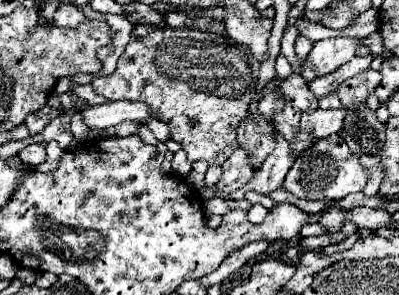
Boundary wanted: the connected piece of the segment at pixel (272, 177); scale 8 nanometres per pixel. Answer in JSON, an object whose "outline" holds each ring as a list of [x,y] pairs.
{"outline":[[[275,133],[275,141],[277,141],[275,149],[267,155],[261,169],[255,173],[253,183],[247,183],[243,189],[227,195],[227,199],[243,199],[247,191],[257,191],[257,193],[267,195],[269,191],[275,191],[283,185],[285,175],[289,167],[293,165],[293,155],[291,155],[289,143],[283,139],[281,133]]]}

